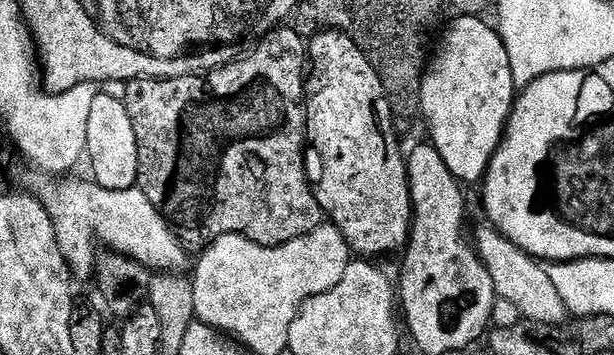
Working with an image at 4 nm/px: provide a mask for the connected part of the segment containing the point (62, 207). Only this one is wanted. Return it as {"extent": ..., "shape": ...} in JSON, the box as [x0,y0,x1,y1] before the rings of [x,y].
{"extent":[44,175,187,274],"shape":[[[74,175],[62,180],[66,179],[44,197],[44,204],[58,232],[58,246],[75,274],[95,272],[98,241],[107,245],[107,250],[139,261],[151,271],[185,270],[187,246],[141,189],[105,189],[93,179],[77,181]]]}

